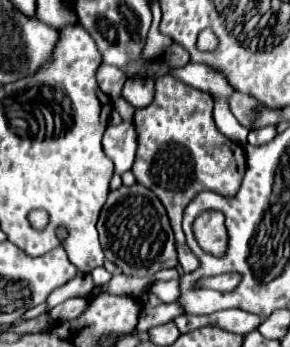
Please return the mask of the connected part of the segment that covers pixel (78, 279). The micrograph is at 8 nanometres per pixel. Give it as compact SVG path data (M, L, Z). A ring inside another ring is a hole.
M77 273L65 285L55 289L47 298L48 312L56 305L71 297L86 297L93 291L95 284L90 274Z

